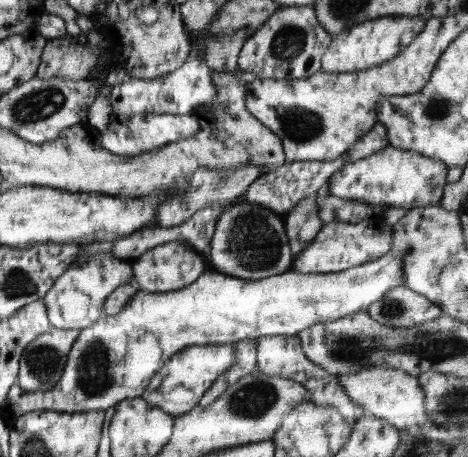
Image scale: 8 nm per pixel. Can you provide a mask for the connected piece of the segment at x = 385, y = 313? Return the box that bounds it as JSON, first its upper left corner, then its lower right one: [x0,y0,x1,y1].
[367,285,442,327]

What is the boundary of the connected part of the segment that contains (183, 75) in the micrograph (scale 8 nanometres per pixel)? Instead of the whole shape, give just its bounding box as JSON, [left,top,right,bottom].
[110,55,217,116]

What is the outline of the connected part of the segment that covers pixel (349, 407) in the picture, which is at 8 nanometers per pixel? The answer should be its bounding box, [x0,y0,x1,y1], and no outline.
[256,335,365,425]

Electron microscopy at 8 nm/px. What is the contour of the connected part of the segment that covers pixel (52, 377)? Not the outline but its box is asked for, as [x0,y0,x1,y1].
[17,327,79,392]

